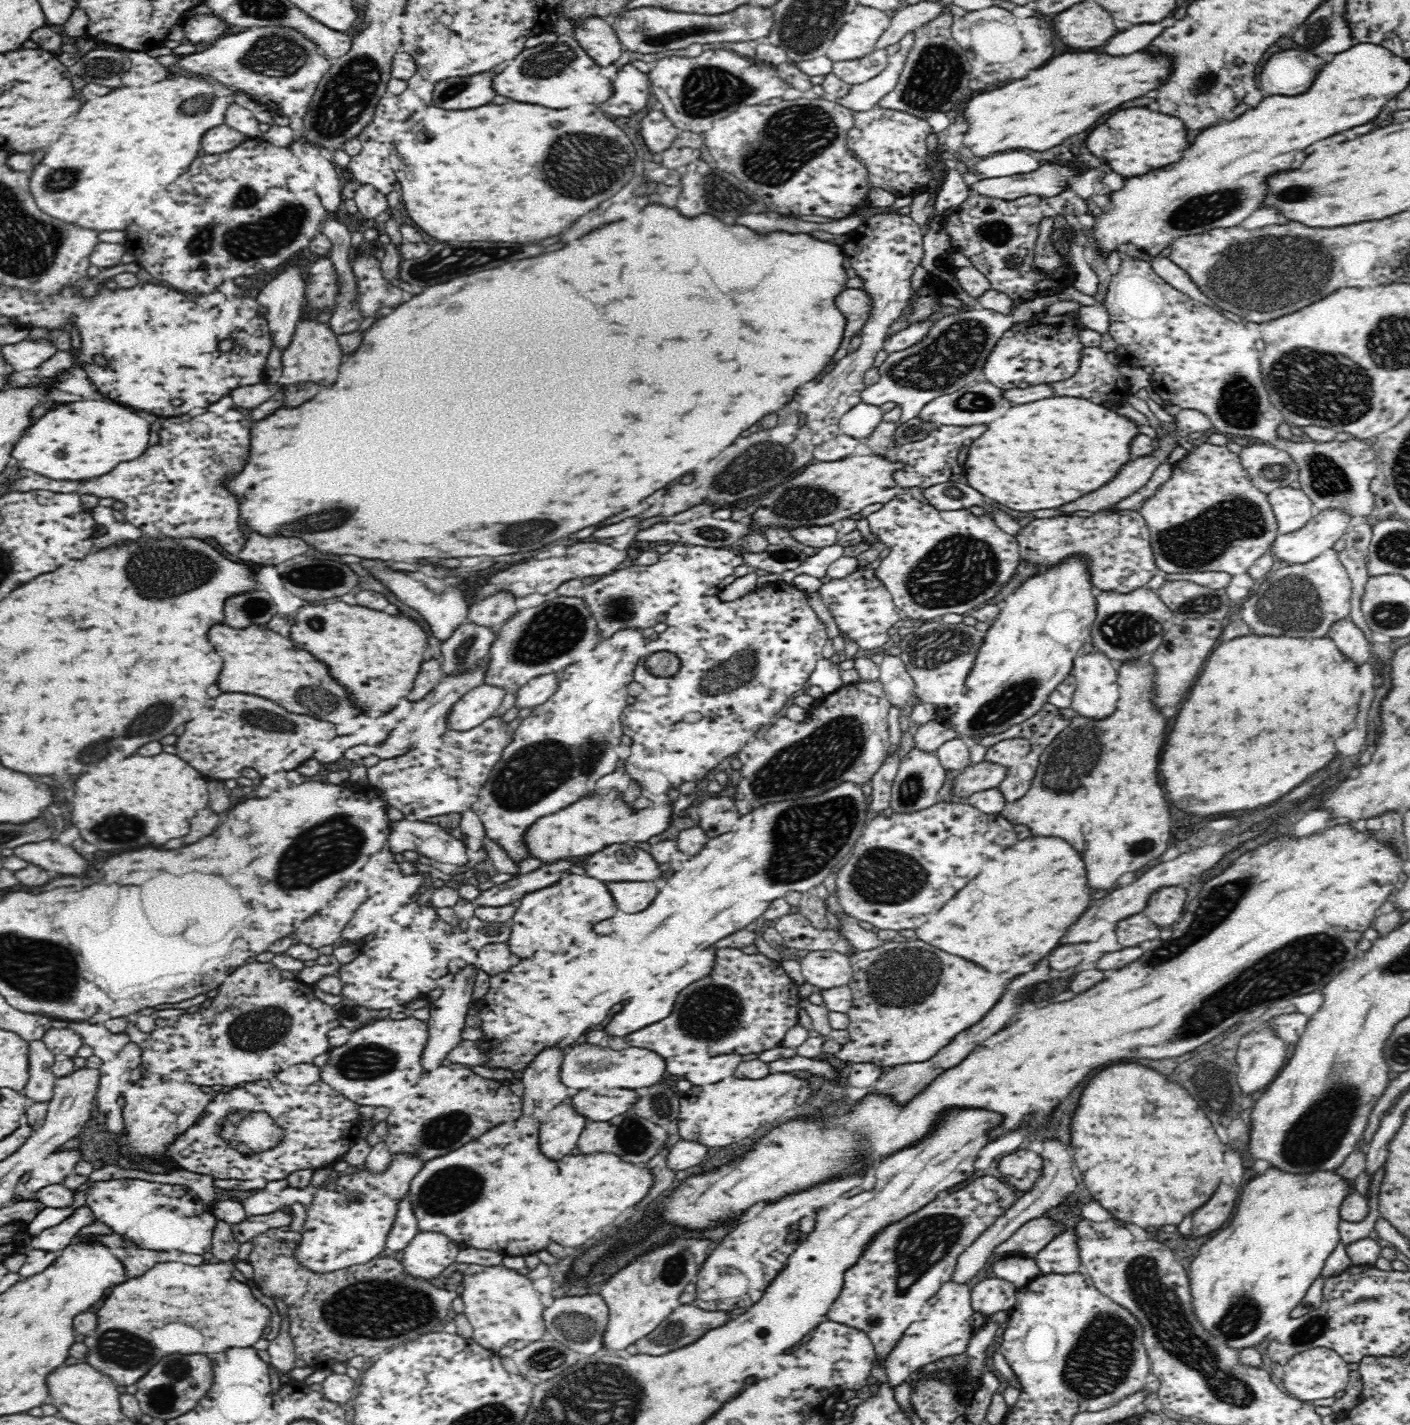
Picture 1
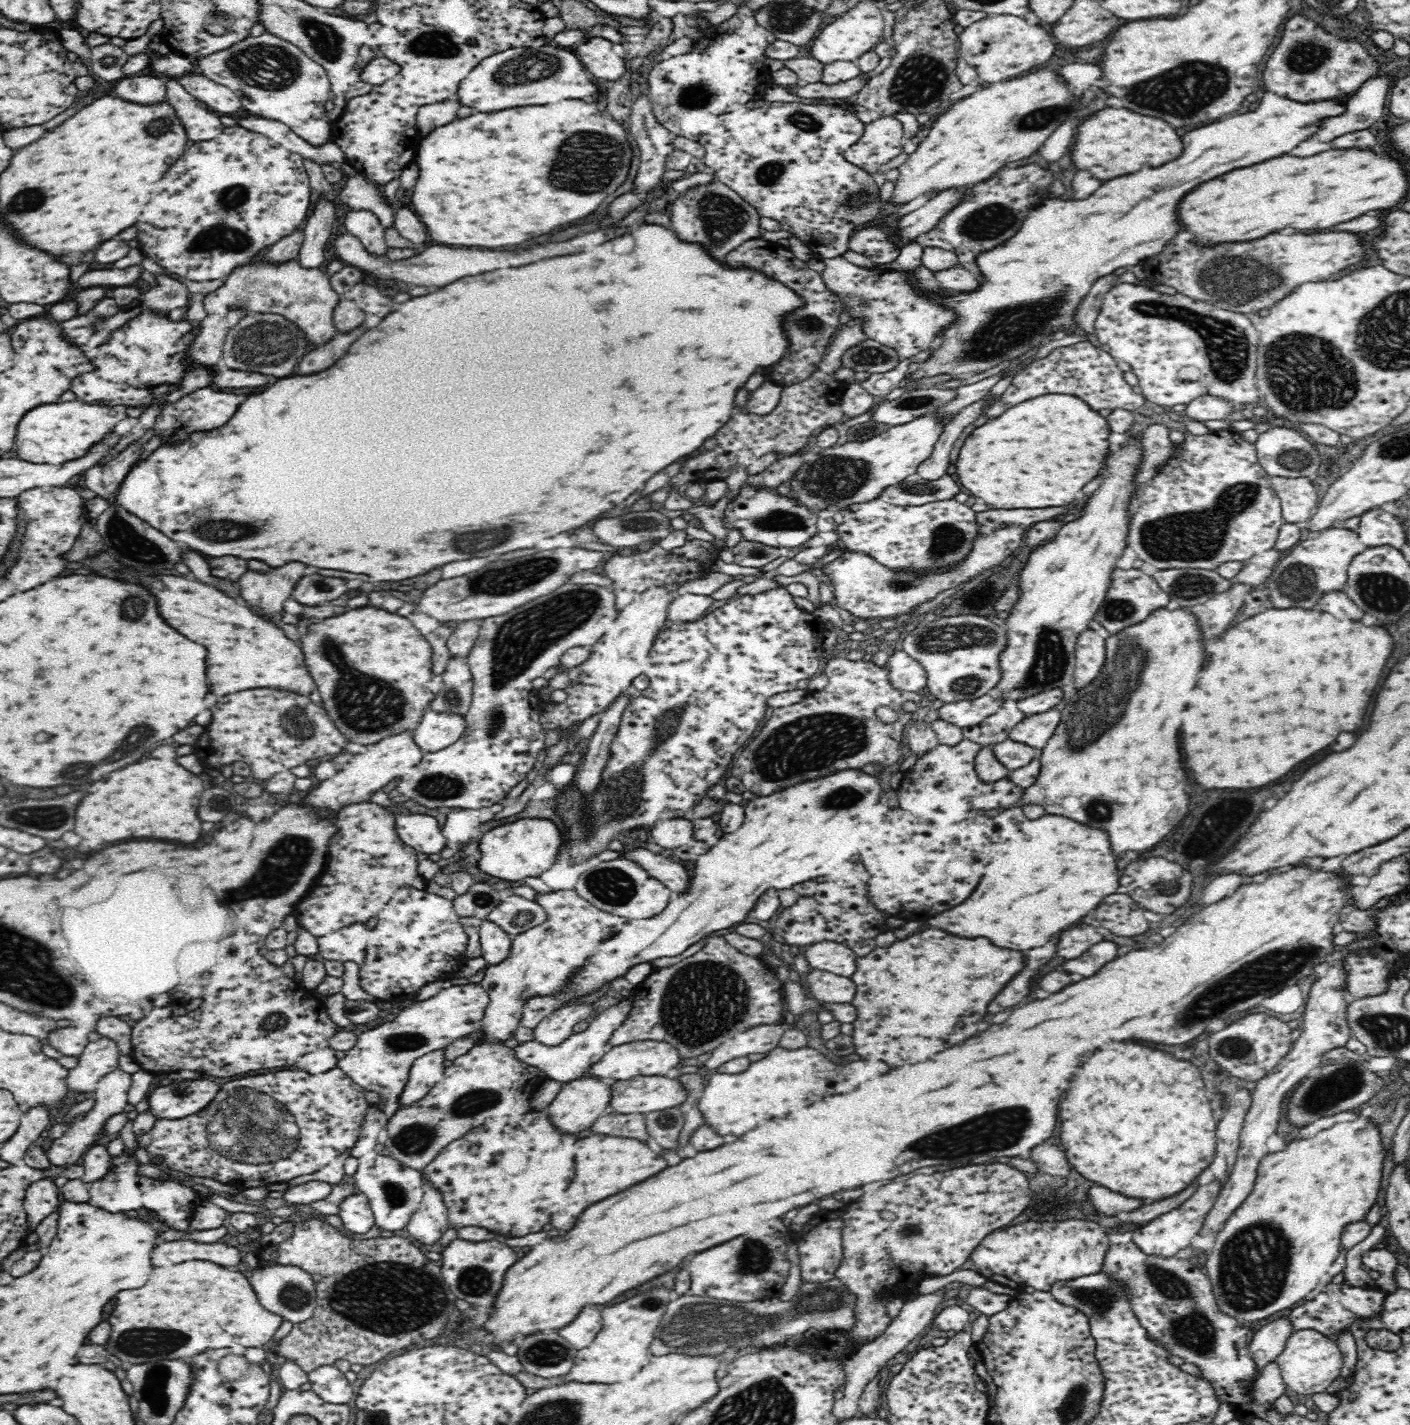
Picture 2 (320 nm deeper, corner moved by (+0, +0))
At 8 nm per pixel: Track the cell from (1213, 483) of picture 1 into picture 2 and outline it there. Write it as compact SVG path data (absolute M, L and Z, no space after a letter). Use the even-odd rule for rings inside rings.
M1231 427L1204 435L1185 434L1184 440L1175 446L1171 457L1156 476L1138 488L1133 503L1127 546L1136 552L1137 558L1162 570L1215 570L1232 560L1245 562L1255 554L1274 547L1280 527L1285 523L1280 497L1273 489L1269 474L1260 464L1255 443L1246 441L1242 432Z

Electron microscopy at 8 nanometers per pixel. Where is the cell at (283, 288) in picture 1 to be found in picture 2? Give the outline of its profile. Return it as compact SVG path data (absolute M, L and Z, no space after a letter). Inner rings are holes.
M320 196L311 206L304 222L303 240L298 263L304 268L318 268L326 260L326 244L332 236L332 228L336 222L336 201Z

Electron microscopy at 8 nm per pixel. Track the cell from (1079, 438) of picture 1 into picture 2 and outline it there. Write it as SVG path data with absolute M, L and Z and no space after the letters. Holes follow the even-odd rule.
M1070 394L1026 400L976 428L960 448L958 482L992 508L1066 506L1098 476L1108 454L1108 422Z

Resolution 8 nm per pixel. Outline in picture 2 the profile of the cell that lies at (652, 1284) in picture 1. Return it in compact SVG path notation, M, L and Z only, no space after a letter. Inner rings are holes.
M656 1288L656 1290L648 1290L640 1296L634 1296L630 1300L624 1300L616 1306L602 1310L602 1320L604 1320L602 1336L597 1334L594 1341L577 1351L576 1362L572 1366L570 1374L562 1374L555 1378L542 1378L528 1371L520 1371L514 1376L524 1387L534 1390L556 1384L554 1380L558 1380L558 1378L560 1380L564 1378L562 1382L604 1382L604 1384L634 1378L640 1372L640 1368L648 1366L654 1360L655 1355L649 1351L654 1330L660 1326L666 1304L678 1297L678 1294L674 1294L668 1288ZM648 1354L652 1354L652 1358Z

